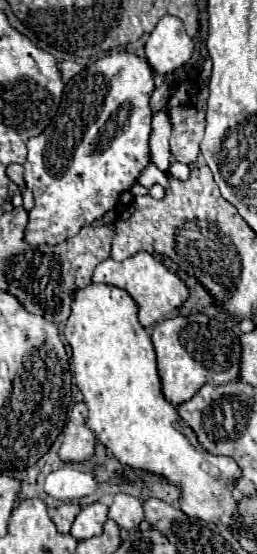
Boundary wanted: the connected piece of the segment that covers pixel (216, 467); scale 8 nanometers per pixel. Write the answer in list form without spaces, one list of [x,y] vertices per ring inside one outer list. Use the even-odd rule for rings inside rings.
[[[88,283],[86,287],[72,293],[72,313],[64,325],[64,335],[72,347],[74,379],[84,395],[84,403],[88,405],[88,425],[94,435],[114,453],[120,463],[130,465],[132,469],[150,467],[150,471],[160,473],[168,481],[180,485],[180,511],[184,511],[188,517],[220,521],[222,525],[234,527],[236,499],[232,497],[232,487],[240,477],[240,469],[230,457],[216,457],[204,451],[196,441],[192,429],[180,421],[176,407],[164,399],[156,371],[154,347],[148,331],[138,323],[136,301],[120,287],[106,283]]]

